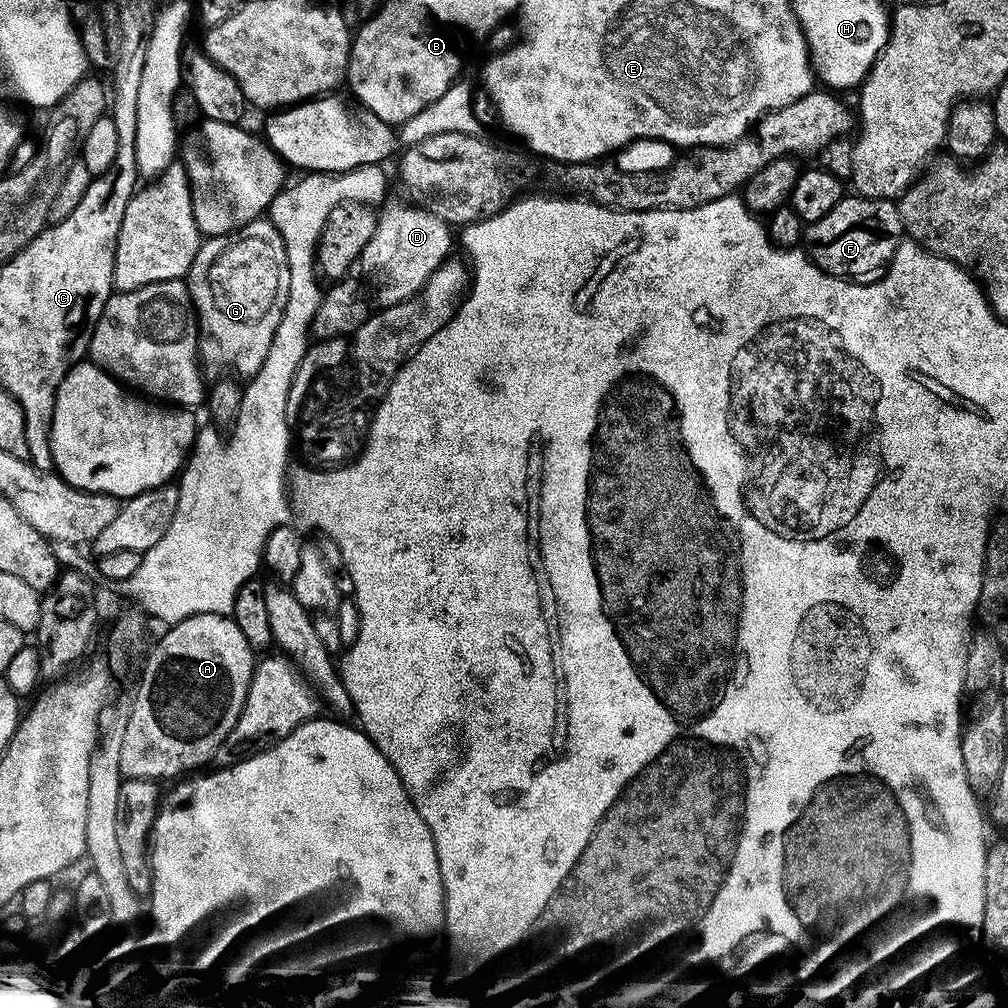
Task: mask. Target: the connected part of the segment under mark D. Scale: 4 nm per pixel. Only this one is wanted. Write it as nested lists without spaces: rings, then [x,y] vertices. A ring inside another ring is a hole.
[[[415,203],[392,204],[376,217],[376,229],[366,242],[358,264],[370,275],[380,275],[384,281],[376,292],[377,305],[387,306],[409,300],[421,292],[424,283],[438,270],[442,261],[449,259],[453,229],[442,218]]]

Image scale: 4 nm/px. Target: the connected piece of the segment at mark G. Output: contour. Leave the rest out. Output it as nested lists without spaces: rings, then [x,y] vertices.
[[[268,218],[252,220],[221,236],[207,237],[206,244],[213,248],[212,256],[208,256],[207,247],[201,246],[186,277],[201,334],[198,355],[203,367],[207,371],[209,368],[213,374],[224,374],[231,370],[237,377],[251,378],[262,366],[262,362],[266,362],[270,342],[274,342],[274,330],[278,330],[278,322],[284,313],[290,278],[280,274],[276,284],[255,284],[252,280],[244,280],[241,284],[224,284],[220,275],[224,272],[228,256],[232,259],[228,268],[236,272],[240,264],[252,264],[262,259],[264,252],[274,252],[278,258],[283,258],[286,246],[280,231]]]

